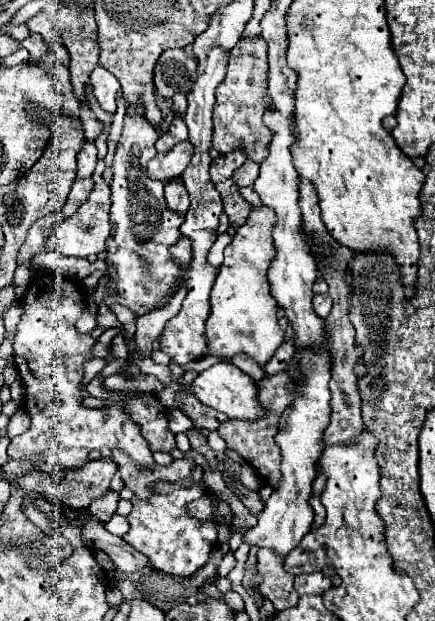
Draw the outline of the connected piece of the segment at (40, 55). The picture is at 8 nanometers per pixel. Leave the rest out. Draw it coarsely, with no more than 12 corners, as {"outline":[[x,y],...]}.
{"outline":[[40,34],[22,46],[34,62],[70,64],[66,48],[52,48]]}

